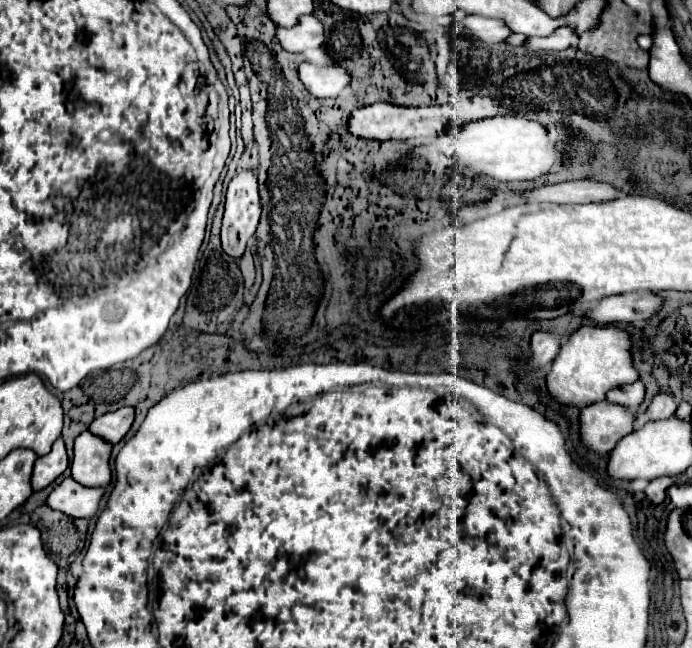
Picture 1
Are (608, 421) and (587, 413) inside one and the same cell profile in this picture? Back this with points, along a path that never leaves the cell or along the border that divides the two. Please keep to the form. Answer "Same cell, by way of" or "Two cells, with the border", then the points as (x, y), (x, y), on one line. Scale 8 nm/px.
Same cell, by way of (598, 414)

